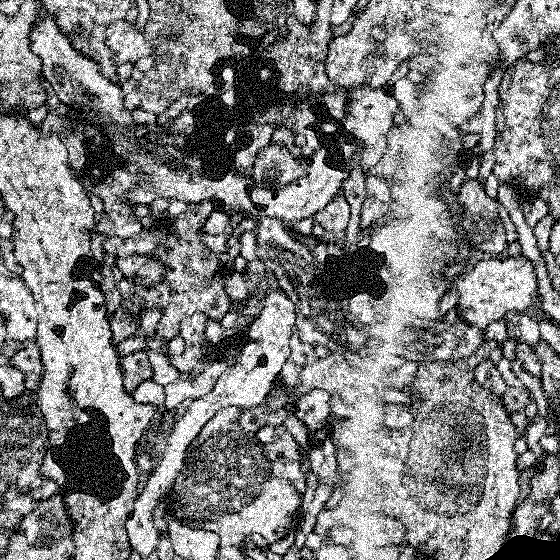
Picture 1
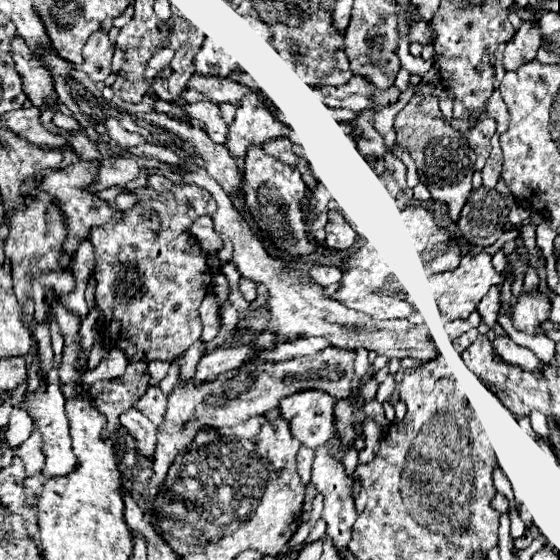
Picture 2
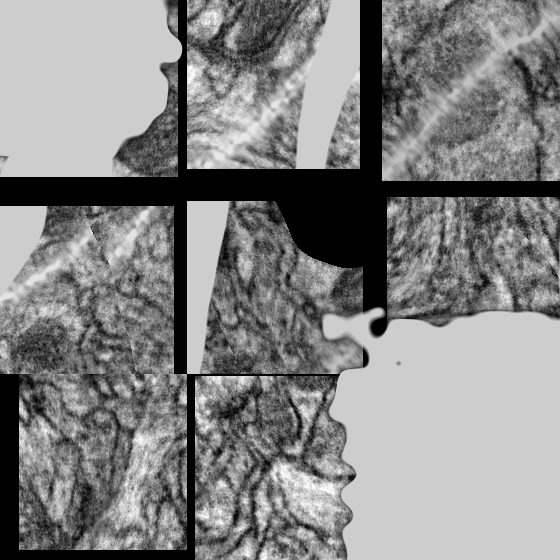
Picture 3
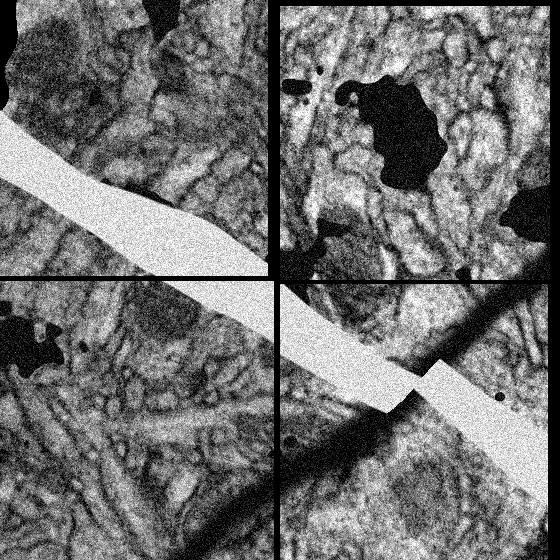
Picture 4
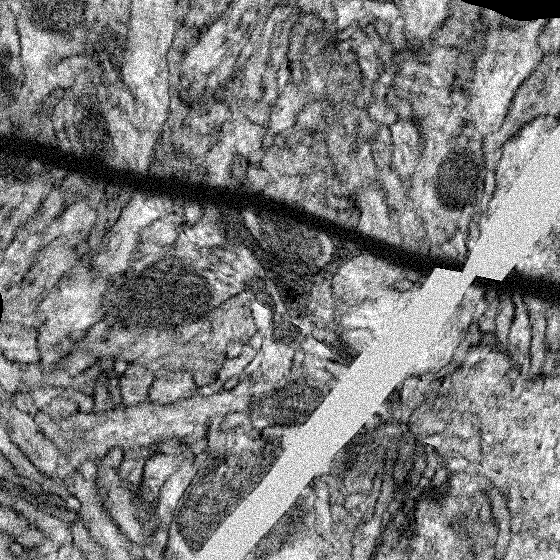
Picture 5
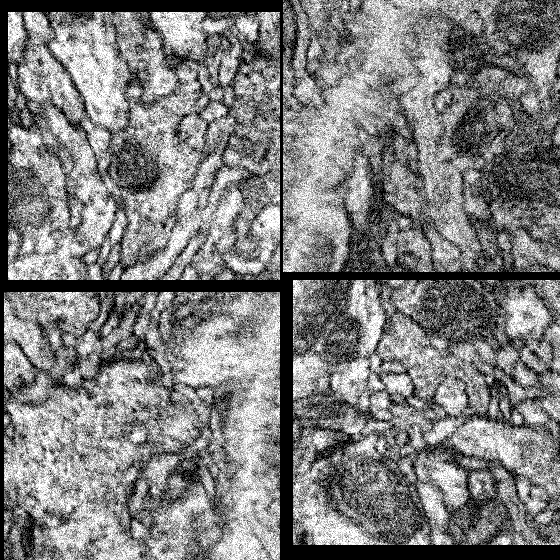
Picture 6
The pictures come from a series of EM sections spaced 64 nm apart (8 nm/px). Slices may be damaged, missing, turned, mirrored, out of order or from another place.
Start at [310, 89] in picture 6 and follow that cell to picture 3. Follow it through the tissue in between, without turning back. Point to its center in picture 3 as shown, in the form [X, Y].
[451, 222]

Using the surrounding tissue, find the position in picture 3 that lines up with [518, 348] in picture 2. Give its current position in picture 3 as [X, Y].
[225, 557]

